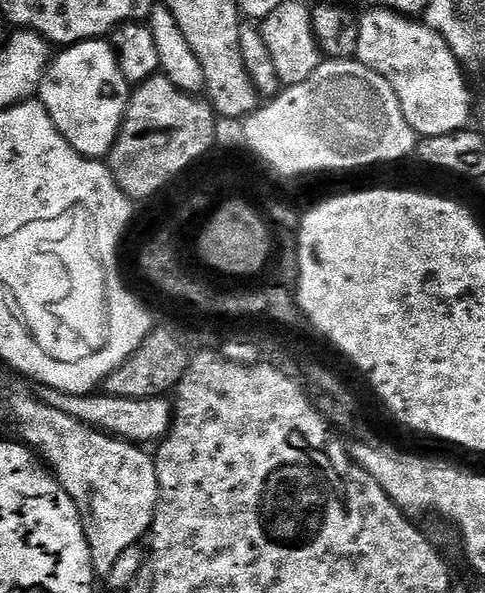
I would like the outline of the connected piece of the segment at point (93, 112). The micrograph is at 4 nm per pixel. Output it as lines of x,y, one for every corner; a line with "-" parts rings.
107,40
79,41
51,58
40,81
38,100
46,107
54,127
83,157
107,158
124,122
130,86
116,62
115,48

